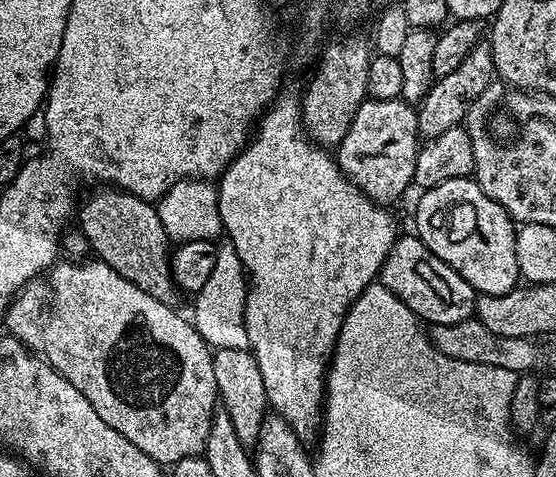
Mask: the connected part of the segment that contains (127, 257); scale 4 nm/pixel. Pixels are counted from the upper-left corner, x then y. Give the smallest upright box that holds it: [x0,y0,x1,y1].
[78,190,178,304]

